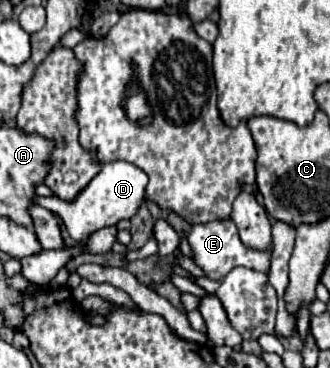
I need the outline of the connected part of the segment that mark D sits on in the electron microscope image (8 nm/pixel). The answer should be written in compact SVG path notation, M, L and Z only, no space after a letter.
M112 161L102 167L102 171L82 189L82 193L72 201L58 201L56 197L34 197L36 205L50 207L50 211L58 213L70 233L70 237L78 243L82 243L94 229L102 229L102 225L116 225L120 219L130 219L136 215L140 209L144 195L146 195L146 185L148 185L148 175L126 161Z

